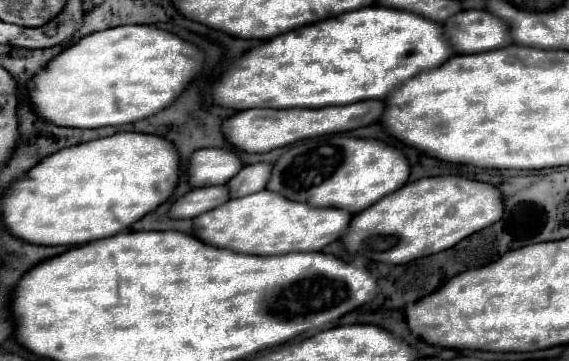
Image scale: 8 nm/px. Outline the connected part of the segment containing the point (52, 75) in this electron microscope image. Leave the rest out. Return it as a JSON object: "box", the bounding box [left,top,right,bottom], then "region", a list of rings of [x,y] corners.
{"box":[30,25,202,129],"region":[[[122,25],[96,31],[46,61],[30,81],[30,103],[38,117],[58,127],[96,129],[134,123],[174,103],[202,71],[202,51],[152,25]]]}

